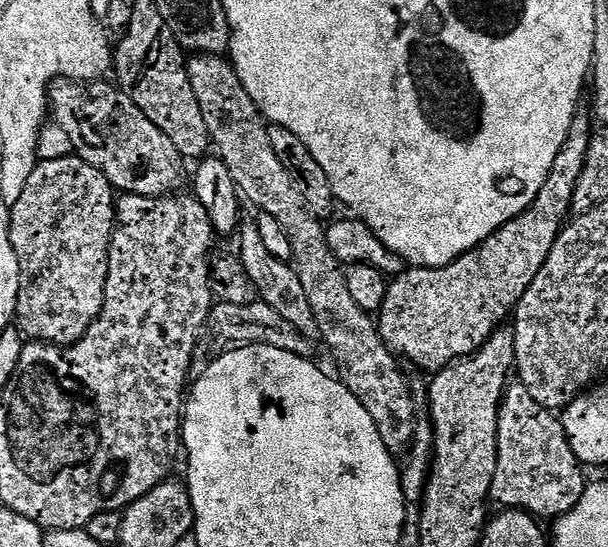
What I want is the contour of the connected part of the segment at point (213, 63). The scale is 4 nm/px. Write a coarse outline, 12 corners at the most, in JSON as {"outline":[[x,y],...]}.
{"outline":[[225,55],[187,59],[239,193],[286,232],[333,371],[386,447],[414,400]]}

